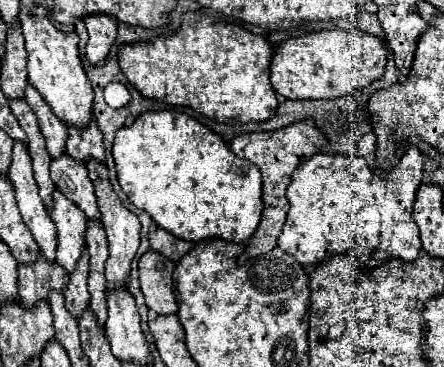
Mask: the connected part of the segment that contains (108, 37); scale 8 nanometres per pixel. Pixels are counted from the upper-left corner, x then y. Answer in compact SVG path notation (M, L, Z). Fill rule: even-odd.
M89 16L83 22L89 32L87 60L93 66L97 66L107 58L109 48L113 44L113 40L117 38L117 20L113 22L113 18L109 18L109 16Z

